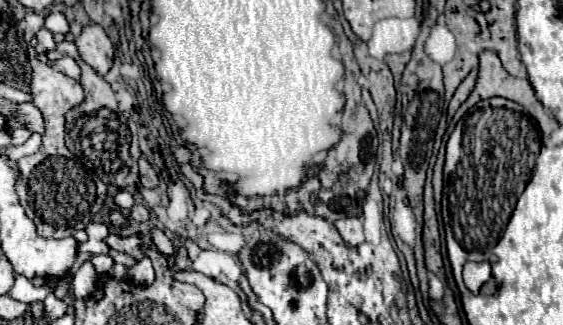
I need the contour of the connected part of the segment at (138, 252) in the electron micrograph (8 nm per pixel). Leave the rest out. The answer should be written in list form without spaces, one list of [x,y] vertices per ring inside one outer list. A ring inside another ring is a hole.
[[[109,233],[105,237],[105,243],[115,249],[115,251],[123,251],[131,257],[135,257],[137,261],[141,261],[143,257],[143,237],[141,235],[131,235],[131,237],[121,237],[115,233]]]

